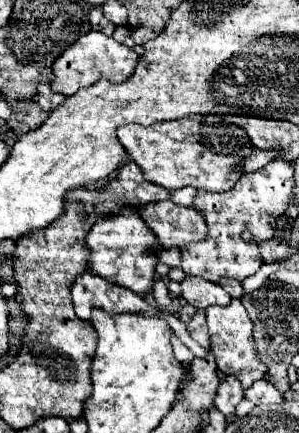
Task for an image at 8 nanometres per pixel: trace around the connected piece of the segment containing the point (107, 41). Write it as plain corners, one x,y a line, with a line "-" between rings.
91,30
89,34
83,34
75,44
71,44
55,62
53,62
53,82
51,88
63,96
73,96
81,88
93,86
99,78
107,78
111,82
125,82
135,72
135,66
139,62
139,56
133,48
127,48
125,44
115,42
111,36
105,36
103,32

